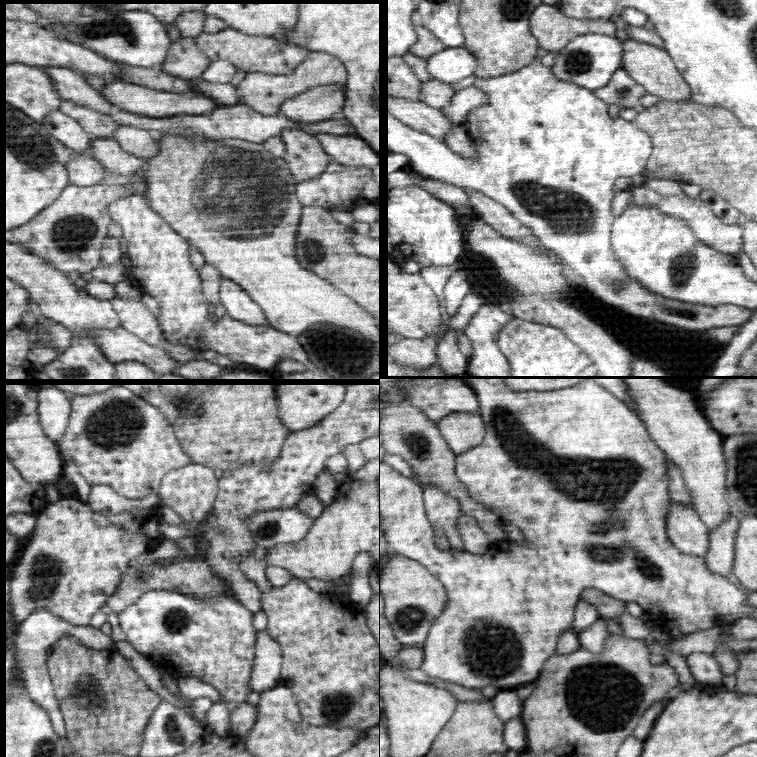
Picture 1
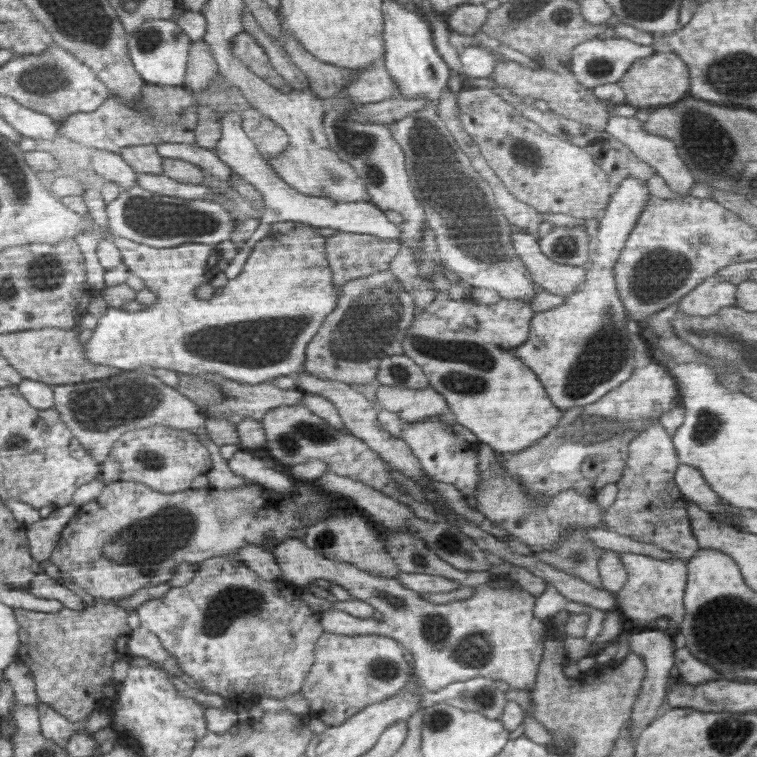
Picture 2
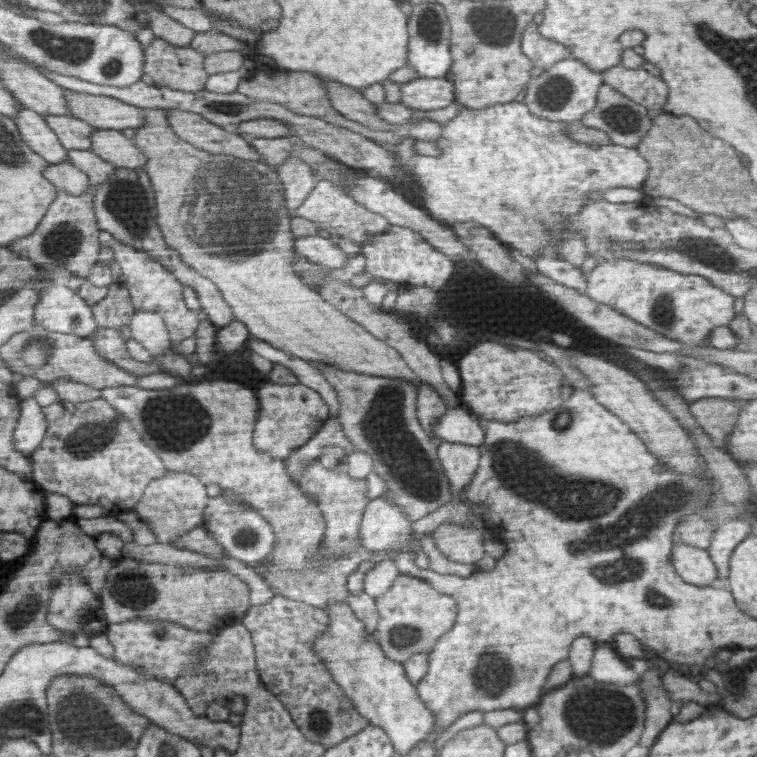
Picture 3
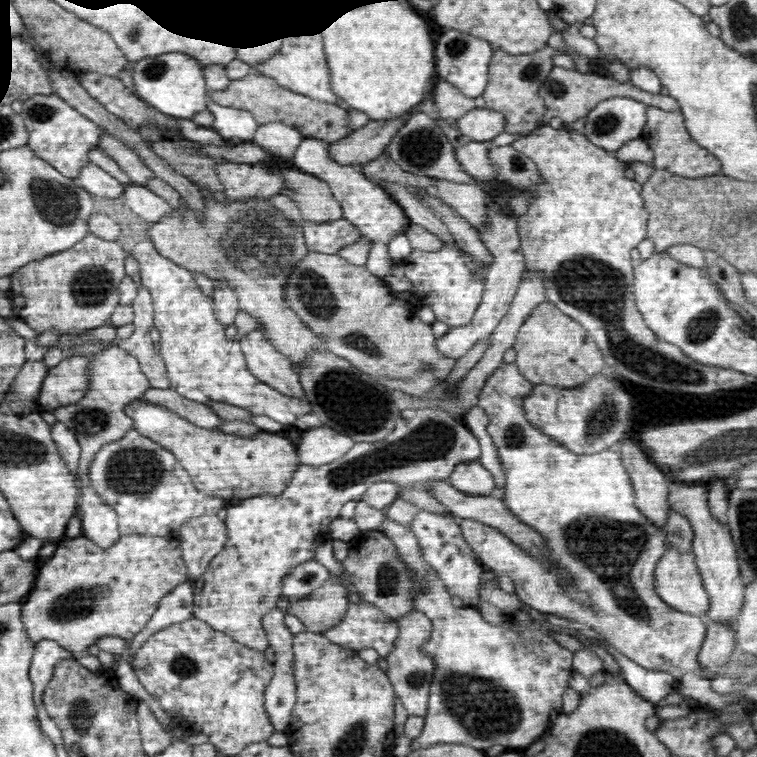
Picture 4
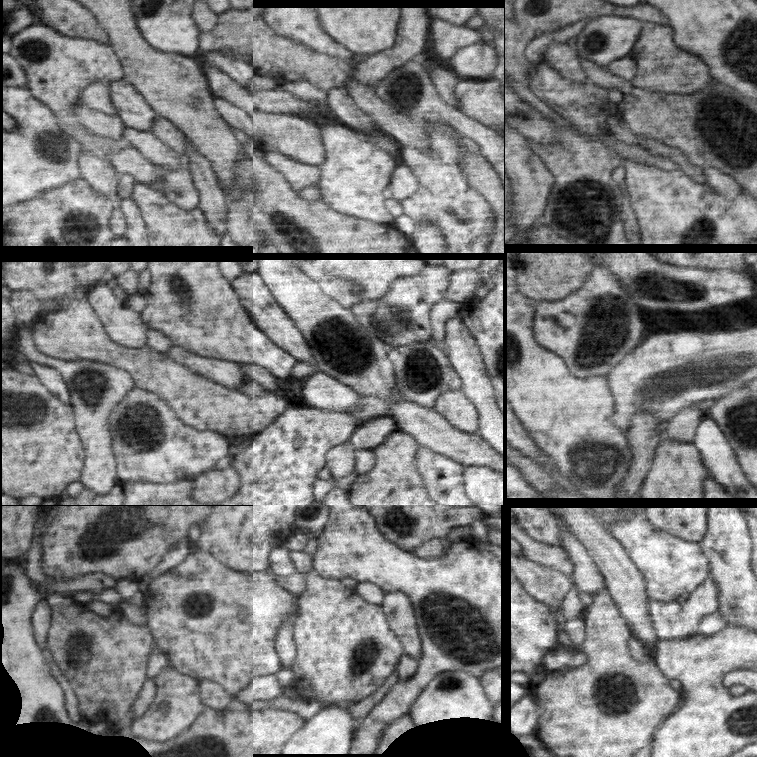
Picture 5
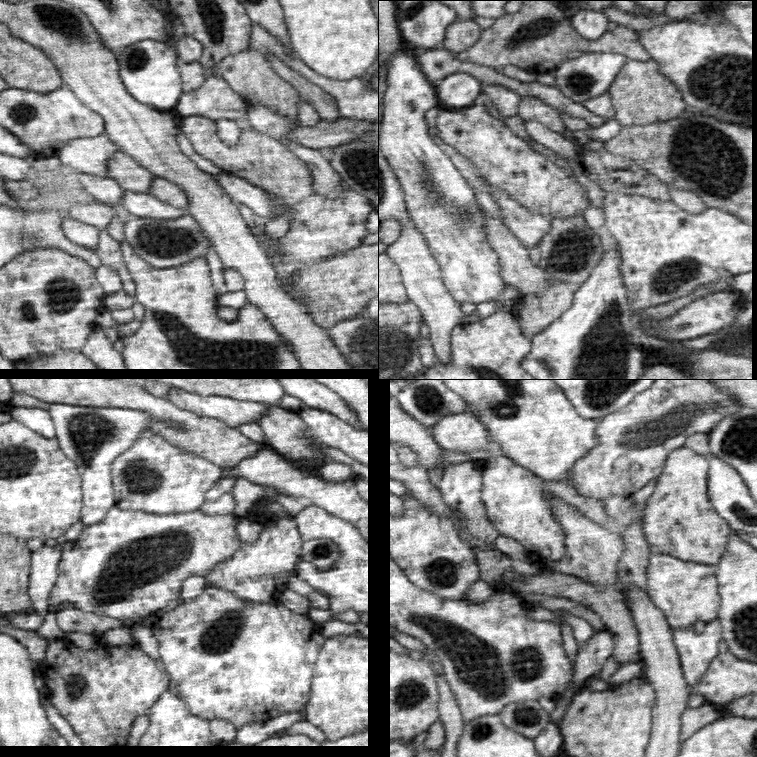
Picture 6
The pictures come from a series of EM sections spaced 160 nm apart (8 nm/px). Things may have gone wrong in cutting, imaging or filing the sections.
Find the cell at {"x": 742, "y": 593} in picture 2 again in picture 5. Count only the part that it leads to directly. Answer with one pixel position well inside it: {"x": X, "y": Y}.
{"x": 744, "y": 600}

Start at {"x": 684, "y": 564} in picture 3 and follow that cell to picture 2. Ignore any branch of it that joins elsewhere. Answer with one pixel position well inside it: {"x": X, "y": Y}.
{"x": 650, "y": 507}

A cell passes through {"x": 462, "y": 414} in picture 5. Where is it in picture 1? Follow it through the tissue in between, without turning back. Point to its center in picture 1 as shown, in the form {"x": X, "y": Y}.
{"x": 464, "y": 431}

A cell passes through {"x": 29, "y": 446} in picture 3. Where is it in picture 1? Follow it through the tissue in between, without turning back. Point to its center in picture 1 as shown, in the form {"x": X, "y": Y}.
{"x": 53, "y": 406}

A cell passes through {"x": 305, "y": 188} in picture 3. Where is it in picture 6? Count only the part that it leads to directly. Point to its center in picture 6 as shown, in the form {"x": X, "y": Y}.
{"x": 259, "y": 158}

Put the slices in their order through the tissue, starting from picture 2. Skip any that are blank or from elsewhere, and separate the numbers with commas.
2, 6, 5, 4, 1, 3

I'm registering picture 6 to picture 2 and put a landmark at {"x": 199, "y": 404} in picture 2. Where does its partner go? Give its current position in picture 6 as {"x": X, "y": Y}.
{"x": 201, "y": 421}

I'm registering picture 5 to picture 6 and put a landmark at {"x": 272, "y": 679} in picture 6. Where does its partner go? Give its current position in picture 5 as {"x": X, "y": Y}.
{"x": 263, "y": 636}

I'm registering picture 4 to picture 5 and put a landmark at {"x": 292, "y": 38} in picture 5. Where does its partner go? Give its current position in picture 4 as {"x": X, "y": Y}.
{"x": 309, "y": 93}

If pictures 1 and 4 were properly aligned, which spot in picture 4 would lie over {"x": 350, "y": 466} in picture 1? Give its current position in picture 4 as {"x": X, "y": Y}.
{"x": 357, "y": 517}

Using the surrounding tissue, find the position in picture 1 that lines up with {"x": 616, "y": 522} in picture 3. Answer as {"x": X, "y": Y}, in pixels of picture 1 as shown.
{"x": 620, "y": 504}

